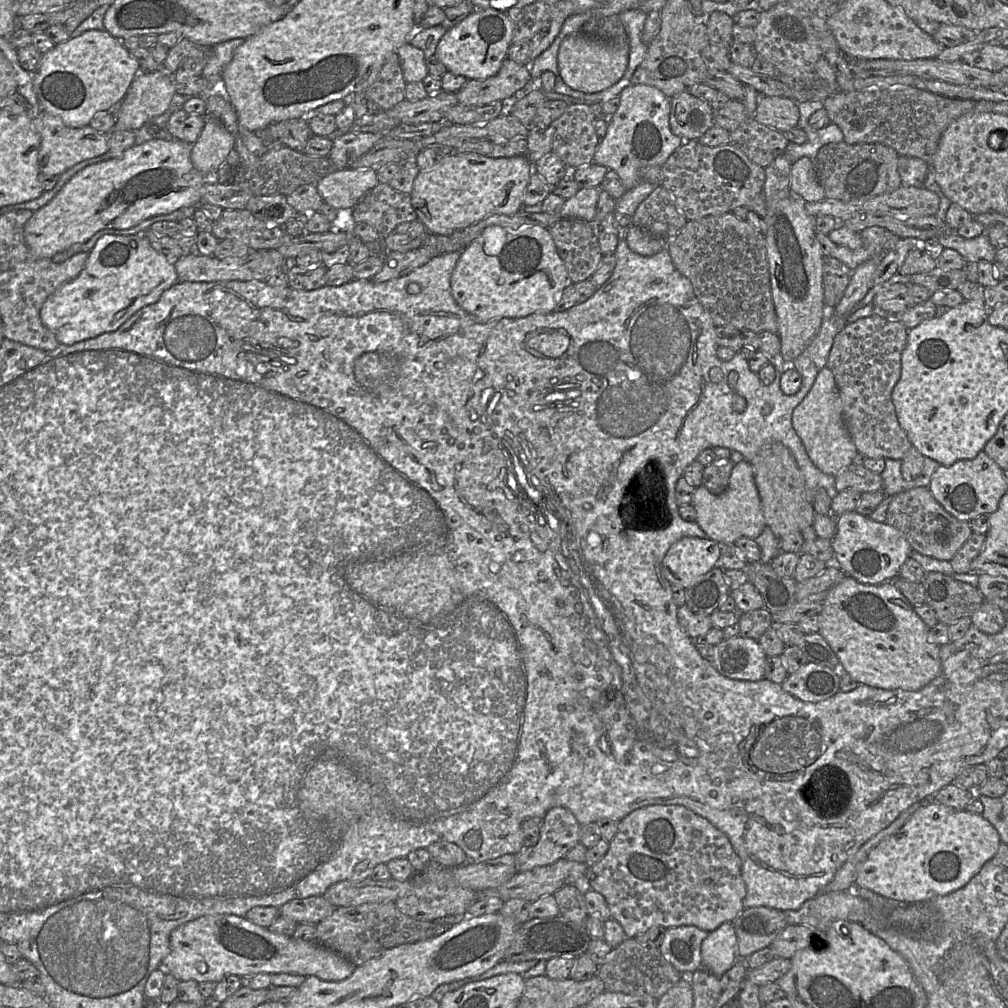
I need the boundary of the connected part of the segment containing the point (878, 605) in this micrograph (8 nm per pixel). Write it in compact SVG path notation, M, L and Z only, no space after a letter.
M846 575L832 587L822 601L819 631L839 659L839 670L848 673L859 685L887 691L919 691L941 673L940 646L931 641L930 628L916 614L895 583L863 584Z

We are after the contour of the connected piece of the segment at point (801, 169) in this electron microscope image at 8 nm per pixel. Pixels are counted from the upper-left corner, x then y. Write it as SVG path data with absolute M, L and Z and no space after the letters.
M802 157L791 165L791 194L802 198L806 202L817 202L825 199L825 194L820 185L814 162L808 157Z

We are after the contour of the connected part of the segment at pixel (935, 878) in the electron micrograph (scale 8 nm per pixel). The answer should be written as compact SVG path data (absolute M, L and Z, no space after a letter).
M928 801L896 833L870 851L857 871L854 886L902 903L920 903L945 896L965 886L986 862L992 860L1000 844L997 830L982 815Z

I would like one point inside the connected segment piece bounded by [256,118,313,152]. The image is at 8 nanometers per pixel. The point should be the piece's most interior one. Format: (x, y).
(294, 133)

